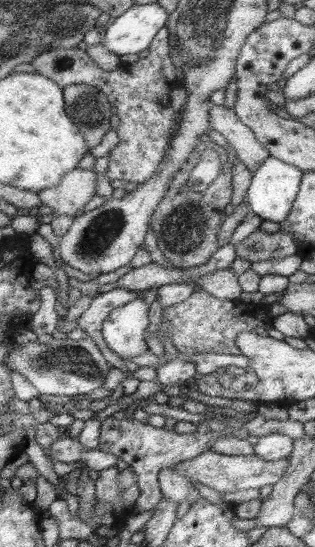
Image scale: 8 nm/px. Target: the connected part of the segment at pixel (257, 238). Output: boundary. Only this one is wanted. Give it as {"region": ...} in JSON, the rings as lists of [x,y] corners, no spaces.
{"region":[[[254,231],[246,239],[234,245],[236,257],[248,261],[248,263],[260,263],[270,259],[284,259],[290,255],[296,255],[296,245],[288,237],[288,233],[264,233]]]}

